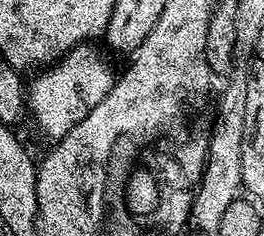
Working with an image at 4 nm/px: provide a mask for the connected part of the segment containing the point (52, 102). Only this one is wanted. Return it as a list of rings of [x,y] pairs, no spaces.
[[[93,44],[77,46],[52,66],[32,75],[33,83],[30,81],[27,86],[27,114],[30,119],[33,117],[38,132],[48,140],[67,136],[67,132],[111,92],[115,69],[95,47]]]

